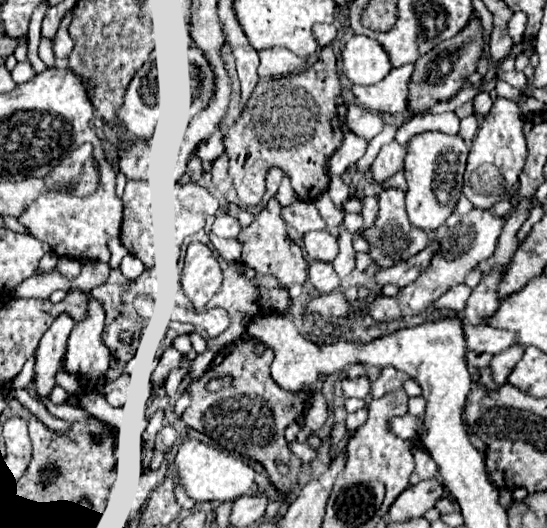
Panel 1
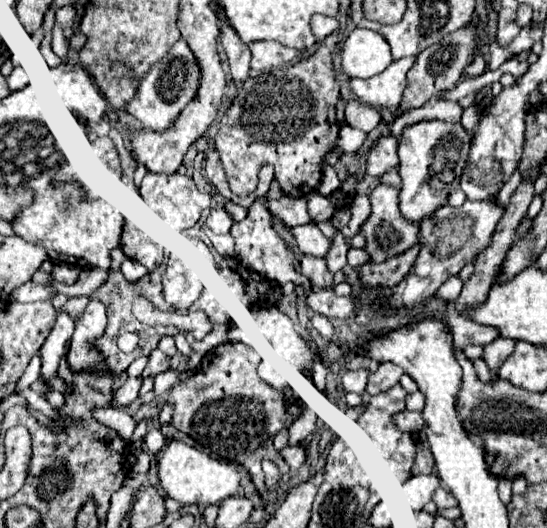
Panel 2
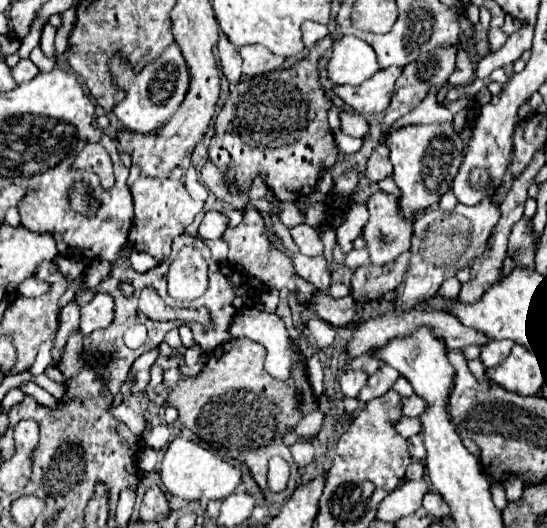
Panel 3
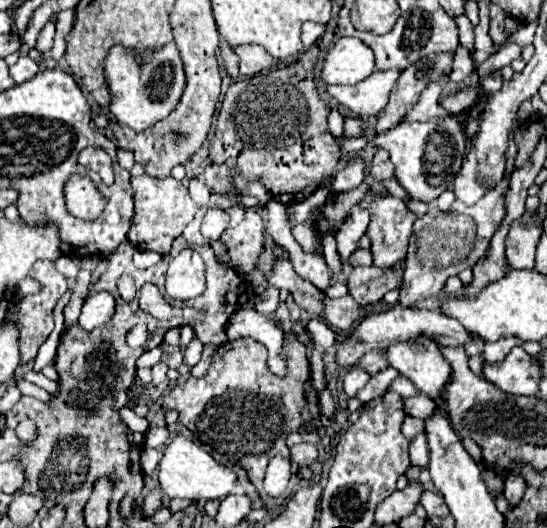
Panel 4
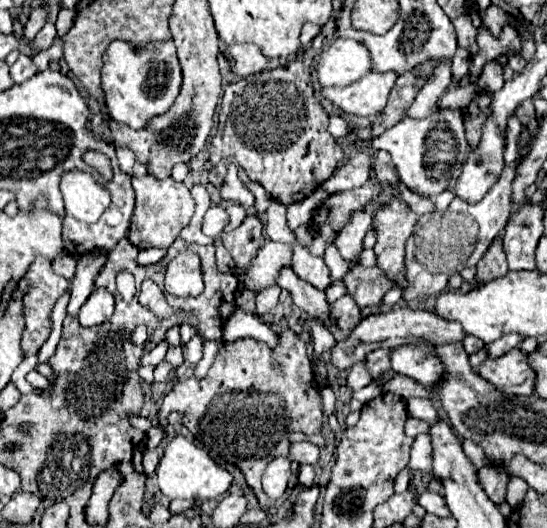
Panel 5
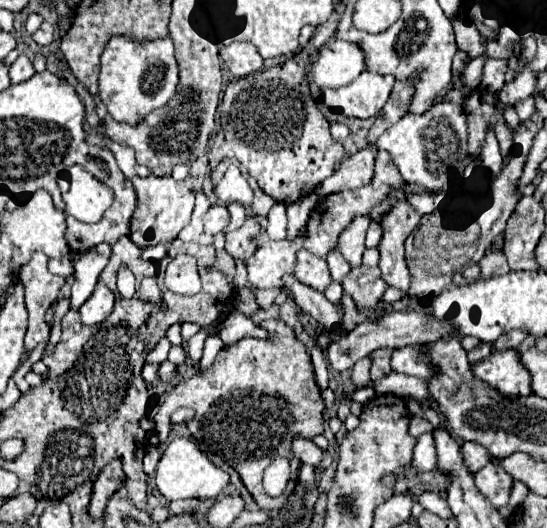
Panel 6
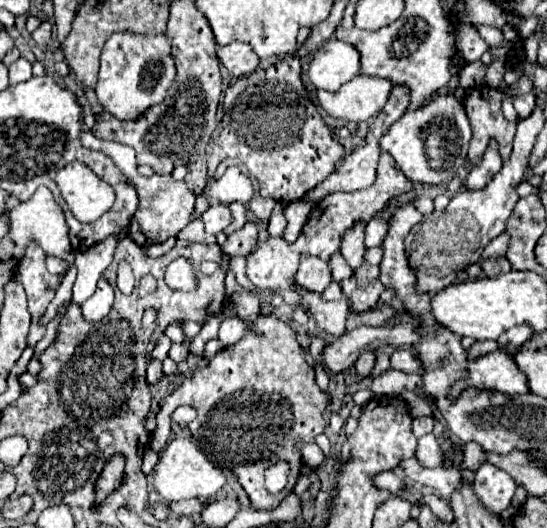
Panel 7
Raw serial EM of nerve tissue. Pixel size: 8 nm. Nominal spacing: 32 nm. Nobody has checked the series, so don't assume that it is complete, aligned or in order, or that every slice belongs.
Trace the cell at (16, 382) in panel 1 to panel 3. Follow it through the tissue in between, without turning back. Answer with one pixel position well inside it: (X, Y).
(44, 359)

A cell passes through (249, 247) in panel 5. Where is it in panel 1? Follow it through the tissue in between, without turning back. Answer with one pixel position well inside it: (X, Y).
(267, 250)

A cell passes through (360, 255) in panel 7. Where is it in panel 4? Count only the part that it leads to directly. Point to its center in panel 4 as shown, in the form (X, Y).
(356, 226)

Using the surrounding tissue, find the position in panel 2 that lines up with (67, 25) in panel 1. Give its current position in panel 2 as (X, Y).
(81, 21)

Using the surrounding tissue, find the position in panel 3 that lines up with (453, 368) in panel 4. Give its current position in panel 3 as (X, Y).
(453, 368)

